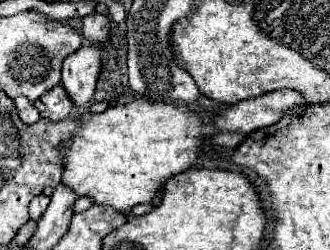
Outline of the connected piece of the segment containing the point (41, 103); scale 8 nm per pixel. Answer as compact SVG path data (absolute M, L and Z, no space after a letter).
M58 85L58 87L50 89L48 93L44 93L34 105L42 113L42 117L46 117L50 121L66 119L70 115L72 107L74 107L72 99L68 97L68 93L66 93L66 89L62 85Z

